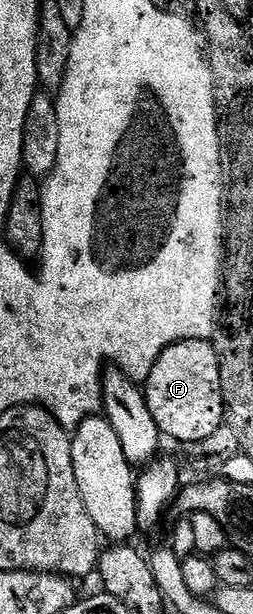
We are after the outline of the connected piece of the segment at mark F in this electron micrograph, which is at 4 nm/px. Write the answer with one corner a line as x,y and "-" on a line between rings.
197,338
172,344
158,357
152,372
144,379
144,393
146,406
152,412
152,420
156,420
159,435
166,437
167,434
172,441
187,442
187,444
208,440
208,436
212,436
212,432
216,432
216,428
224,424
224,408
220,392
220,364
213,341

